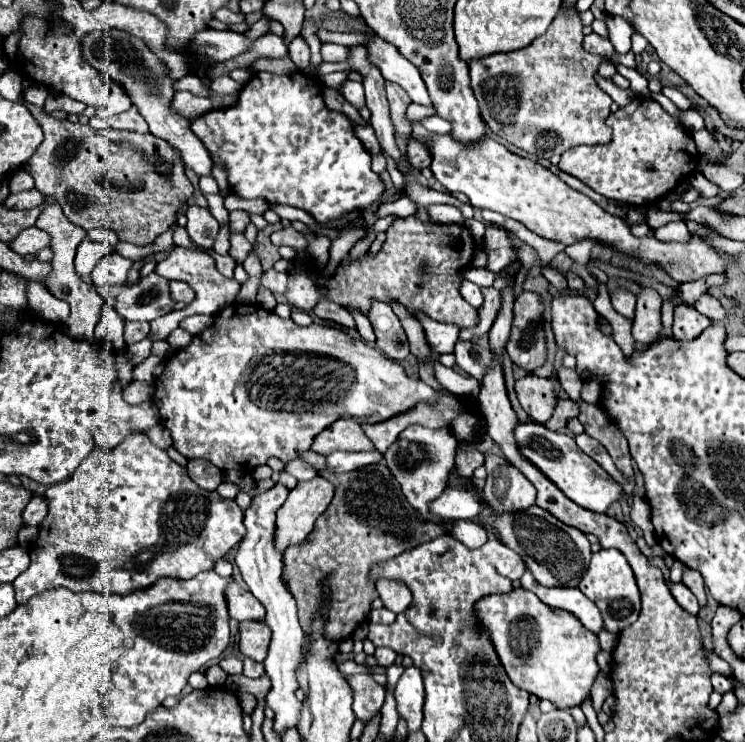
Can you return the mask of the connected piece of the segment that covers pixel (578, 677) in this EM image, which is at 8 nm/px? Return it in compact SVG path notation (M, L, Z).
M512 589L504 595L484 597L476 603L476 613L488 629L496 653L512 679L512 683L538 699L552 701L558 709L580 707L590 699L592 683L596 681L600 643L594 633L588 633L568 611L548 609L532 591Z

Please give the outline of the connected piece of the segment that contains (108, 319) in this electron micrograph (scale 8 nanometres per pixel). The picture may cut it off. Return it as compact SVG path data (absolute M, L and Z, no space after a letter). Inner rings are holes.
M110 305L102 307L102 319L98 323L98 329L94 331L95 340L105 344L114 345L114 349L124 347L124 337L122 337L122 327L124 321L120 319L120 315L116 313L116 309L112 309Z

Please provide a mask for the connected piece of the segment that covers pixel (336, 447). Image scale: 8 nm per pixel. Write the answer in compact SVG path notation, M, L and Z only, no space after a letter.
M338 419L324 433L318 433L312 443L312 451L328 455L334 451L374 451L372 441L364 435L362 427L354 419Z

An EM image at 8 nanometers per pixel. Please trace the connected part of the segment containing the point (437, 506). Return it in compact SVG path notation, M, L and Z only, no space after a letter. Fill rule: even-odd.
M444 489L444 493L430 501L430 513L448 519L448 521L458 521L458 519L472 519L480 513L480 501L472 491L466 489Z

